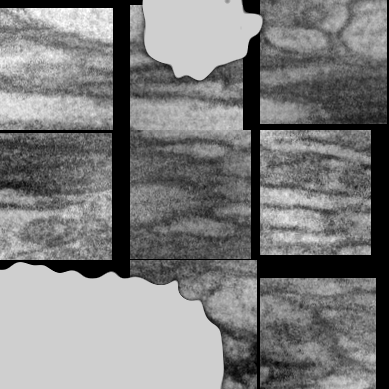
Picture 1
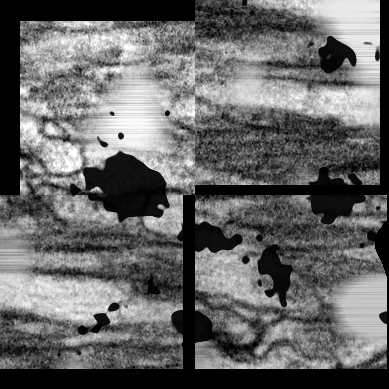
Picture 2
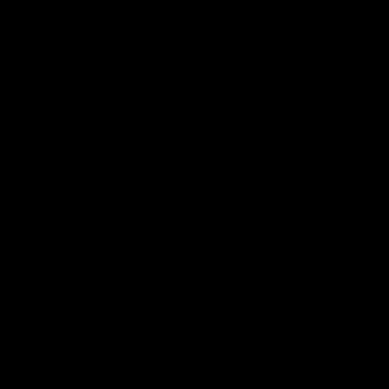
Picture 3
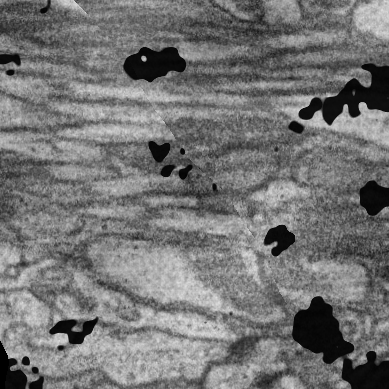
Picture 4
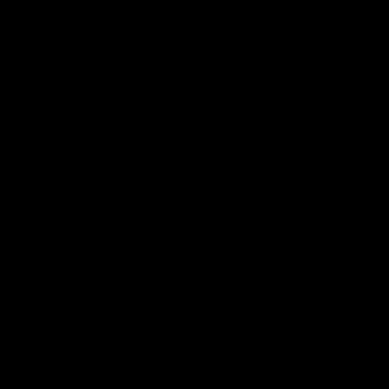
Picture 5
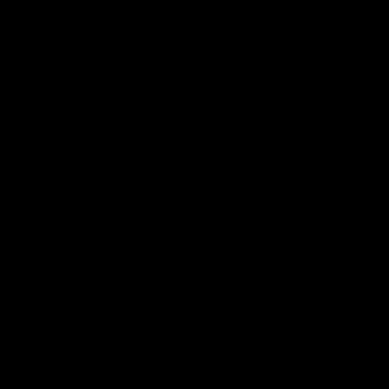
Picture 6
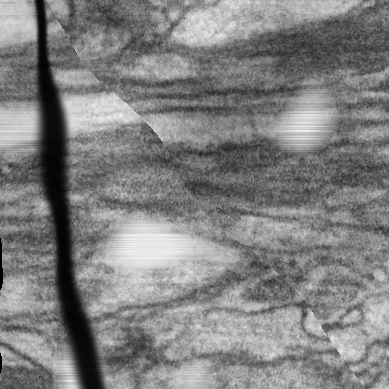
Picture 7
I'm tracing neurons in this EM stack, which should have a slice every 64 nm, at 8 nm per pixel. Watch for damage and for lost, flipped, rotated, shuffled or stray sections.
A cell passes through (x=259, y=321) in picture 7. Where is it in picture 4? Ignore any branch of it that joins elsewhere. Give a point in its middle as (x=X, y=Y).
(x=129, y=358)

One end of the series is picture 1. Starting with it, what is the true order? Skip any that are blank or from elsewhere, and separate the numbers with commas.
1, 2, 7, 4

